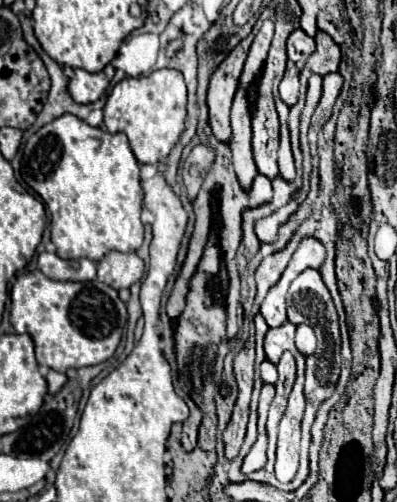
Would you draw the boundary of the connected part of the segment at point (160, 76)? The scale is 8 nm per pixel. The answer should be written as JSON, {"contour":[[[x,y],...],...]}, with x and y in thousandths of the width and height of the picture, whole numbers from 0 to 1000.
{"contour":[[[390,139],[375,151],[310,155],[295,163],[259,215],[264,251],[275,263],[315,263],[330,299],[350,327],[401,327],[421,315],[451,267],[461,267],[461,243],[471,231],[471,175],[451,139]]]}

